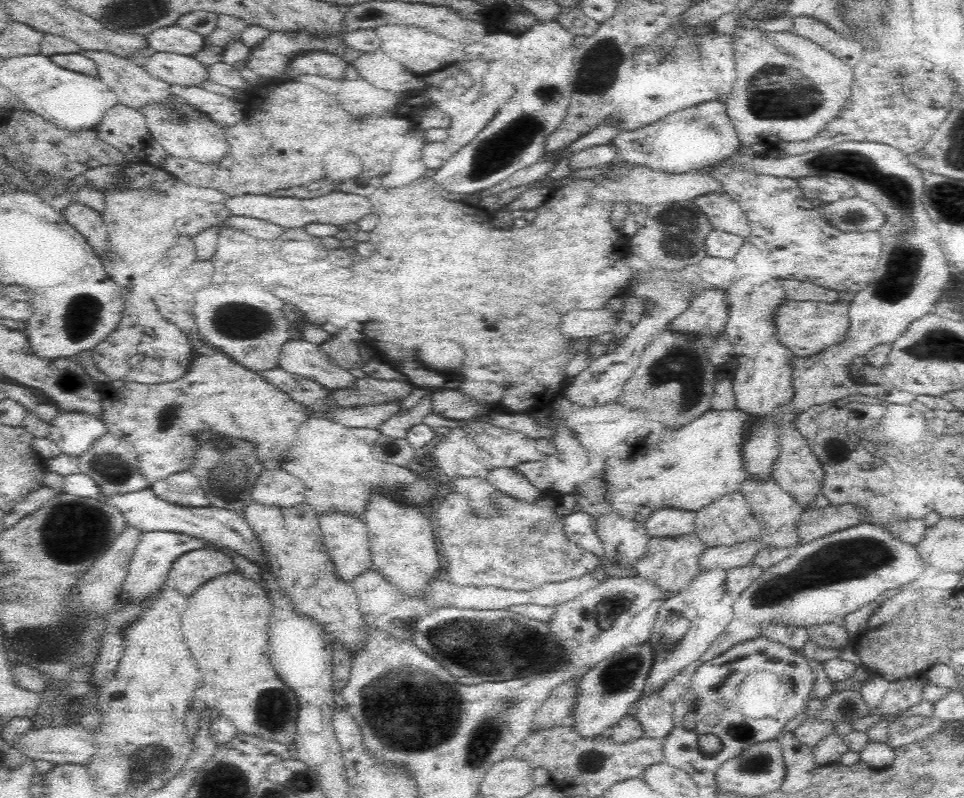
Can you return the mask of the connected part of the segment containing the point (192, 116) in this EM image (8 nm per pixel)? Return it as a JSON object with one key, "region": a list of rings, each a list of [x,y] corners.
{"region":[[[170,95],[159,103],[138,107],[137,110],[145,116],[149,133],[160,134],[160,144],[170,155],[198,163],[213,162],[226,143],[226,135],[221,133],[221,128],[215,126],[204,111],[188,105],[176,95]]]}

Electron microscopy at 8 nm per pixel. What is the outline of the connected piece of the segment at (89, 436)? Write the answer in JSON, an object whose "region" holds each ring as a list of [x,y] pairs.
{"region":[[[68,412],[66,416],[58,416],[56,420],[68,420],[68,438],[60,438],[60,442],[56,442],[50,450],[58,452],[65,459],[68,456],[78,458],[98,437],[107,432],[104,422],[86,412]]]}

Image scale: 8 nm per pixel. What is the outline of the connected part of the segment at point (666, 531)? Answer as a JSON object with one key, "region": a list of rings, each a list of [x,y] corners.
{"region":[[[658,507],[644,522],[648,537],[679,537],[695,530],[696,511],[674,510],[674,507]]]}

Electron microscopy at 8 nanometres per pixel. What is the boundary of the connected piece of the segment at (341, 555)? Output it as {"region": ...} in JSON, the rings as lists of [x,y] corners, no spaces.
{"region":[[[328,511],[318,514],[317,519],[323,533],[324,550],[328,552],[340,579],[352,584],[353,580],[360,573],[363,573],[366,569],[374,568],[371,558],[372,552],[369,547],[367,526],[362,518],[340,511]]]}

